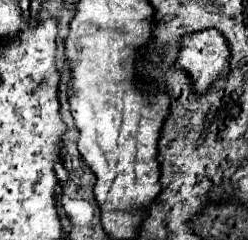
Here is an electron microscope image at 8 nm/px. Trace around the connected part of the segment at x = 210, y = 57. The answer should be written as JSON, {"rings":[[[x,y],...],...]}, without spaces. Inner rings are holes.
{"rings":[[[204,29],[182,35],[176,65],[188,75],[192,91],[202,95],[214,81],[228,75],[230,59],[226,37],[218,29]]]}

